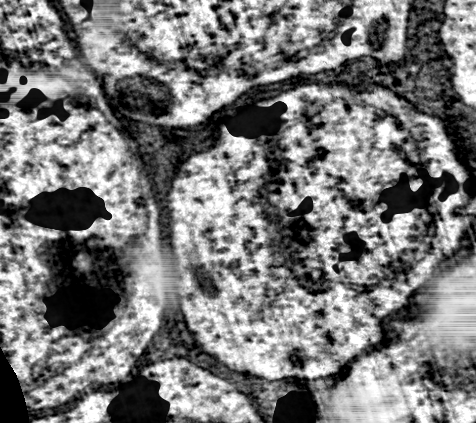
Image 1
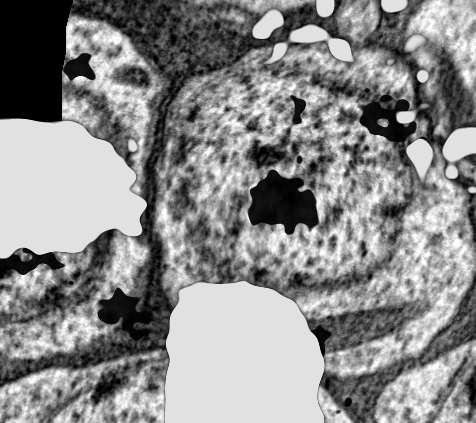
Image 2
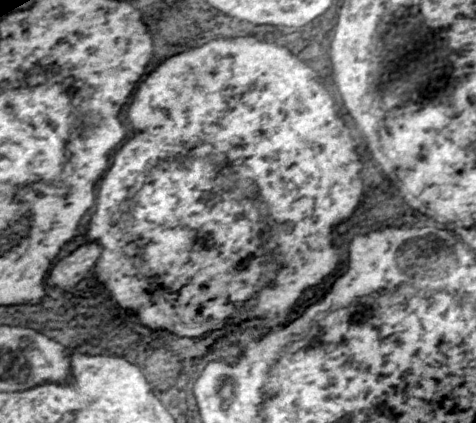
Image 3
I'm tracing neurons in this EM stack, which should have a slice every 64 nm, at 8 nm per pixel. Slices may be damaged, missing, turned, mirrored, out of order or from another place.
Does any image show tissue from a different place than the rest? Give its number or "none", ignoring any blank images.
none

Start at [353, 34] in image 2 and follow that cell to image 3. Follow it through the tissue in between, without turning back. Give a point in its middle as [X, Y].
[66, 273]

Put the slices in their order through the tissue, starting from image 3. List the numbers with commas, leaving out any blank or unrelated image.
3, 1, 2

